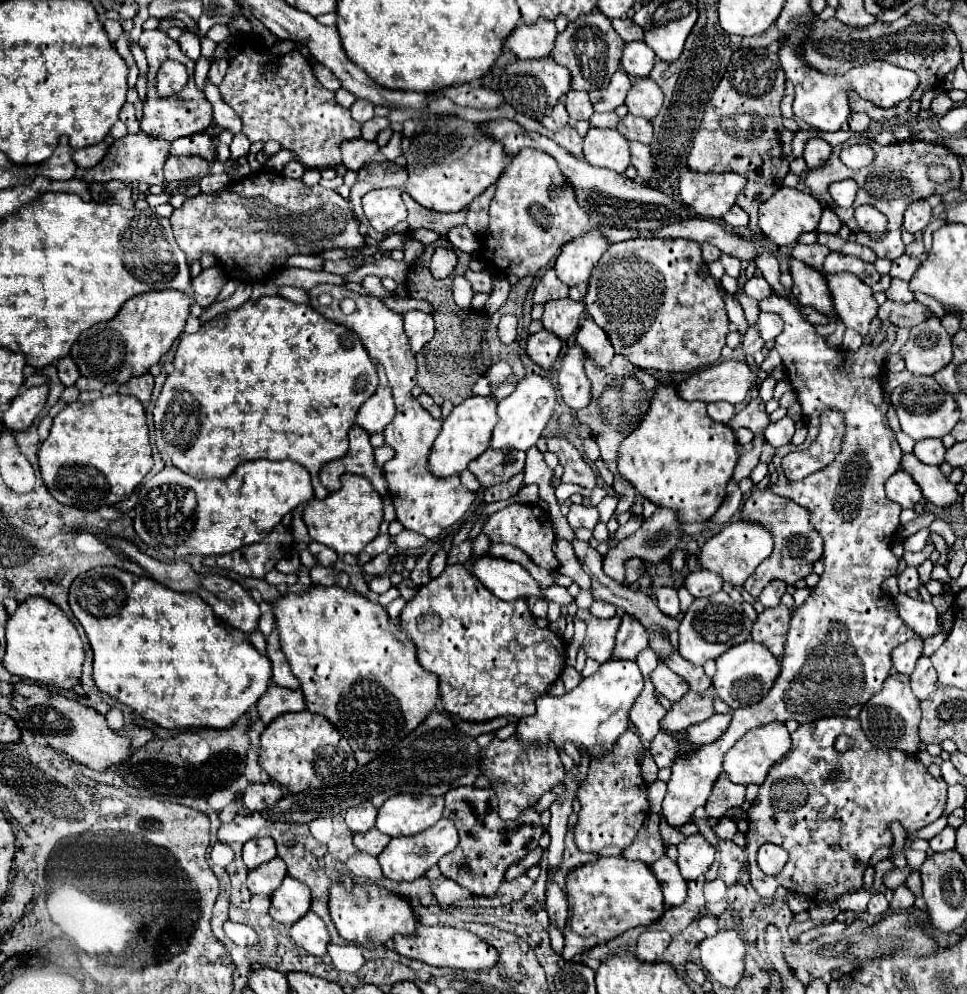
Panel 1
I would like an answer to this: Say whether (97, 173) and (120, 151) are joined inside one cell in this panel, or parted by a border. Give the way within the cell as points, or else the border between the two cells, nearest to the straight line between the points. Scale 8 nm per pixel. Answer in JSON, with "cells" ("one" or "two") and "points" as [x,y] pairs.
{"cells":"one","points":[[110,163]]}

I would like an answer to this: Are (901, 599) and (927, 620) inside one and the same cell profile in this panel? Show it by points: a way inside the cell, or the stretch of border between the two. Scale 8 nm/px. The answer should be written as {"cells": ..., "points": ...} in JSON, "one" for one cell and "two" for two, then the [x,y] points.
{"cells":"one","points":[[919,621]]}

